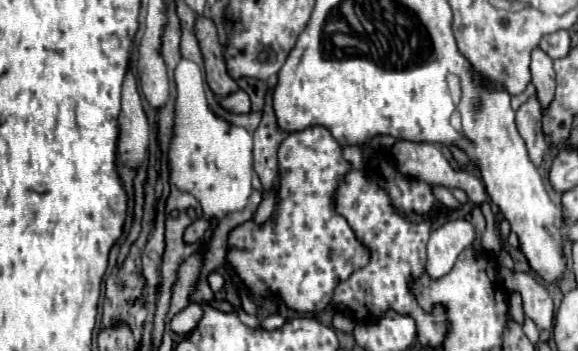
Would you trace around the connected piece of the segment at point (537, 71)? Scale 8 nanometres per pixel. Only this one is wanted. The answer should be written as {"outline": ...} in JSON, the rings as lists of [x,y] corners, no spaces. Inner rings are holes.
{"outline":[[[536,48],[532,52],[530,72],[532,72],[532,84],[536,86],[536,92],[538,92],[538,100],[540,100],[542,108],[546,110],[556,92],[556,74],[554,74],[552,58],[546,52],[542,52],[540,48]]]}

